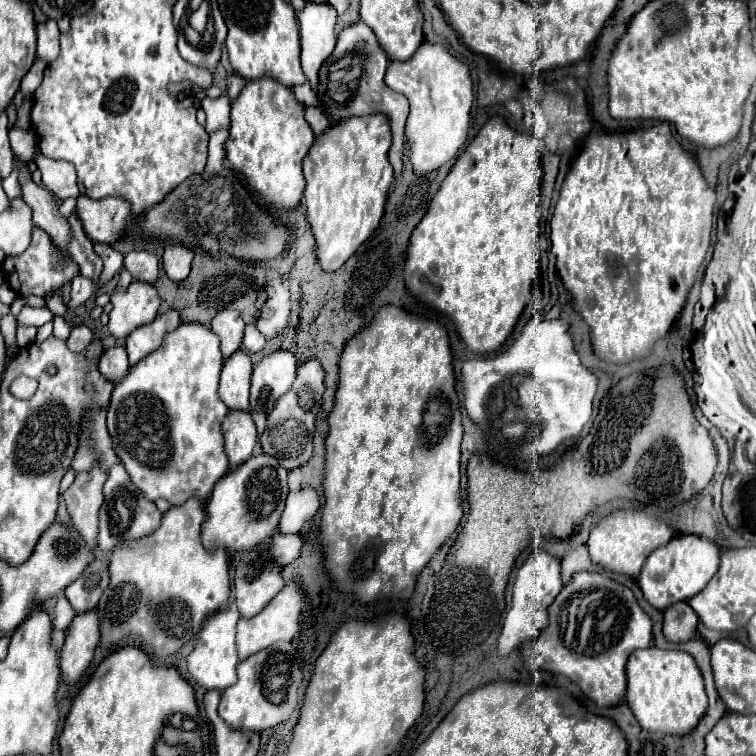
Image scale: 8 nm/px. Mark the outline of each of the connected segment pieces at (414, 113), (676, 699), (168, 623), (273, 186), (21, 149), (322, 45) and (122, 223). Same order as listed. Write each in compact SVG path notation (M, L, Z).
M422 43L412 59L400 63L390 61L386 85L410 101L410 115L406 121L406 143L410 145L410 163L416 173L424 175L456 157L458 149L468 139L470 109L474 101L474 87L466 63L452 57L440 43Z
M648 647L636 649L626 663L626 703L640 727L668 735L688 735L688 731L692 731L692 727L702 719L708 707L708 697L692 655Z
M190 497L182 507L172 507L168 513L164 513L162 517L162 525L148 537L144 539L136 539L136 541L124 541L124 543L118 543L116 549L112 551L112 557L110 557L110 585L108 589L104 591L100 603L98 603L98 615L100 615L100 647L114 647L122 637L126 635L136 635L140 637L144 643L152 645L152 651L158 659L166 659L170 655L174 655L186 641L194 639L198 633L200 633L200 627L202 623L214 615L222 605L226 605L228 597L230 597L230 573L228 573L228 557L226 557L226 551L206 551L202 541L200 541L200 527L204 523L206 515L204 515L204 503L198 501L196 497Z
M260 77L256 81L248 81L242 93L238 95L238 99L232 101L230 137L226 141L226 159L236 171L240 171L246 177L246 181L256 189L256 193L264 201L268 201L270 205L282 211L296 209L302 199L302 191L306 187L306 181L302 175L302 161L308 155L314 139L316 135L304 119L304 107L294 99L288 87L284 87L280 81L272 77Z
M12 127L8 135L10 135L10 145L12 145L14 159L20 161L20 163L30 163L36 155L36 149L38 149L36 133Z
M306 3L298 13L302 31L302 69L317 93L318 69L336 45L336 9L328 3Z
M86 195L78 197L76 217L82 221L82 227L90 241L94 243L114 243L122 235L126 227L126 217L130 211L130 203L118 197L106 197L94 201Z

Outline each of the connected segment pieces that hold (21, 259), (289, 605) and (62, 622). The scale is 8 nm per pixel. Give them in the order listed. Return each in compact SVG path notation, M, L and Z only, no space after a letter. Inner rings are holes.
M34 227L34 233L32 233L32 243L30 247L22 253L22 255L16 255L16 257L6 257L4 261L4 277L8 281L8 285L18 293L18 295L38 295L38 297L46 297L48 293L52 293L54 289L62 287L64 283L72 281L80 269L76 267L76 263L68 261L66 267L62 269L56 269L54 267L54 261L56 261L56 249L52 247L52 241L48 239L48 233L46 231L40 231L40 227Z
M286 585L256 617L252 619L240 619L238 621L238 633L236 633L236 645L238 645L238 657L240 661L250 657L252 653L258 653L276 641L290 641L300 631L300 611L302 611L302 595L296 585Z
M60 595L60 597L56 599L56 607L54 607L54 611L52 611L54 629L66 629L66 627L72 623L74 615L76 615L76 611L74 611L72 605L68 603L68 599L66 599L64 595Z

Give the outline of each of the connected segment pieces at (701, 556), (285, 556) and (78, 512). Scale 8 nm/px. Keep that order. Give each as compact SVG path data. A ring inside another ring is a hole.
M678 535L668 545L648 555L638 577L638 585L648 605L658 611L664 611L672 603L688 601L692 595L700 593L704 585L708 585L708 581L716 575L718 563L720 563L720 549L714 543L698 535Z
M272 535L272 541L270 541L270 553L272 553L272 559L284 567L288 561L294 561L298 555L300 555L300 547L302 547L302 539L300 535Z
M92 467L86 473L78 473L70 489L64 493L70 521L90 549L96 547L98 511L102 505L102 485L106 477L108 473L104 469Z

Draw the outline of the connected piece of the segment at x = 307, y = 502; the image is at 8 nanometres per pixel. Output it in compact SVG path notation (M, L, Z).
M300 489L286 497L286 509L280 517L278 531L280 533L300 533L306 521L312 521L318 511L320 501L314 489Z

